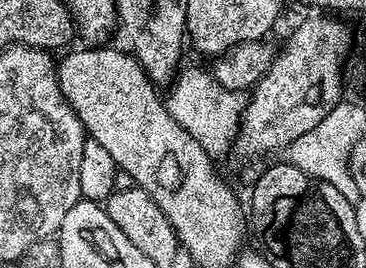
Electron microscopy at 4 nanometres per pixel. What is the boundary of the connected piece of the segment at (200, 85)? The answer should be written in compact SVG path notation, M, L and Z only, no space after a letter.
M197 67L180 70L168 90L170 91L166 92L164 103L173 121L176 121L181 129L185 129L211 158L218 159L226 152L228 154L234 146L240 121L247 108L248 92L227 90L208 70L206 72Z

